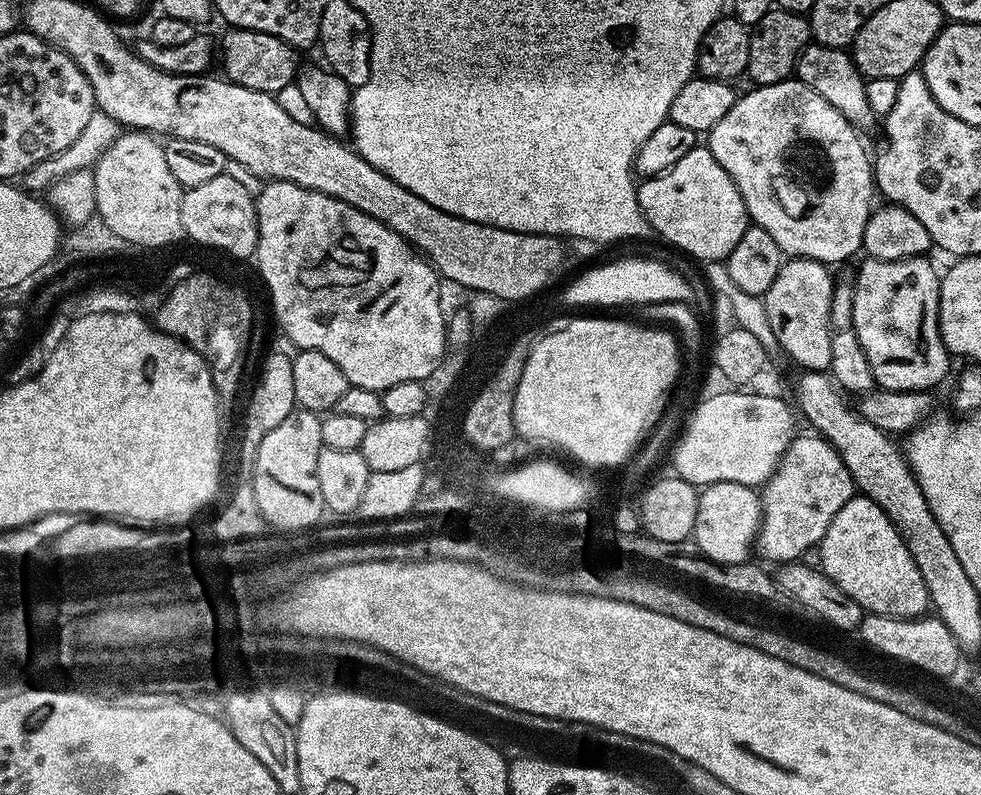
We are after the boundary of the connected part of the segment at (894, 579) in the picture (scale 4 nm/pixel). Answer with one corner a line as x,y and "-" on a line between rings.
853,495
852,500
834,514
834,522
830,522
818,547
819,567
843,592
850,594
865,613
911,620
929,611
926,582
922,582
910,550
906,550
906,542
902,542
890,518
886,518
869,496

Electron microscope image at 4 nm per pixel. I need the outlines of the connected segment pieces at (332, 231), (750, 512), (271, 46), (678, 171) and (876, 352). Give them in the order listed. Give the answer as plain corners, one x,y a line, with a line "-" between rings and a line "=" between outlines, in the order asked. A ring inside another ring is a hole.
274,180
265,183
260,189
260,195
255,197
255,202
260,237
254,260
260,263
260,276
264,279
269,294
272,295
272,308
276,311
277,322
280,323
279,331
288,335
301,350
313,348
326,354
326,358
330,358
330,362
334,362
344,371
349,385
353,388
365,388
380,394
385,389
398,386
399,383
425,381
446,355
446,349
444,349
446,321
439,306
441,277
431,263
423,255
417,254
403,236
392,232
382,222
370,218
362,210
358,210
333,196
298,186
294,182
=
714,482
703,485
699,489
700,501
698,502
698,518
694,541
700,549
699,555
707,557
716,564
746,563
753,555
756,536
760,532
760,519
762,506
760,505
761,493
753,485
739,484
738,482
=
229,27
228,33
218,40
218,60
224,63
223,75
238,86
246,86
255,92
280,94
283,88
293,87
298,76
297,49
291,48
274,34
262,34
258,30
242,30
=
697,146
670,170
649,176
639,185
640,211
653,233
669,240
676,248
689,252
698,262
727,261
730,250
738,246
738,238
750,226
750,217
738,194
738,186
726,170
710,154
707,146
=
915,256
905,260
873,260
871,258
861,259
860,269
857,270
856,276
852,280
852,297
854,298
854,310
852,311
852,329
854,334
858,334
858,342
866,354
866,362
870,362
872,379
881,389
889,392
928,392
932,390
935,384
940,384
949,379
948,363
950,357
943,344
940,343
940,327
936,321
940,315
940,276
936,268
931,264
928,256

